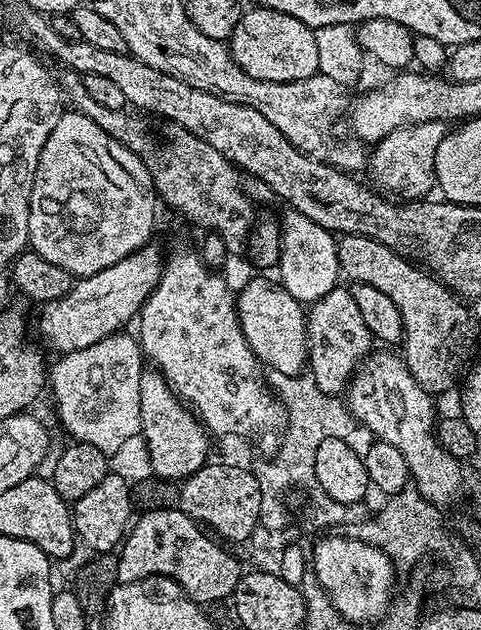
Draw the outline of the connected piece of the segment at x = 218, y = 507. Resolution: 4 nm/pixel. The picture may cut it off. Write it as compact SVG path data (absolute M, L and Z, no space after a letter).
M208 463L193 475L189 475L178 488L178 508L220 538L228 537L231 541L247 543L254 529L259 526L259 516L263 506L262 491L258 476L252 471L250 473L239 465Z

